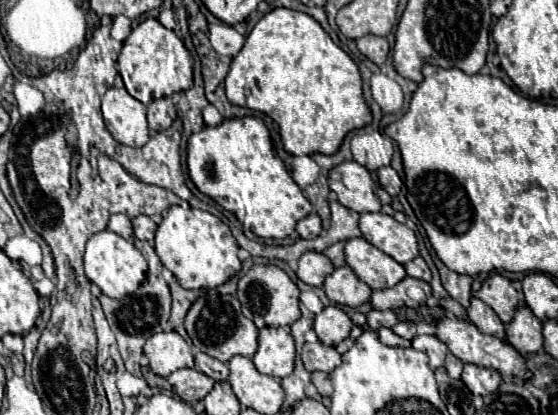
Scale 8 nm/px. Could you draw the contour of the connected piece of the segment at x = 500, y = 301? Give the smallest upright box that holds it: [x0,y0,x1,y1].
[474,274,520,324]

